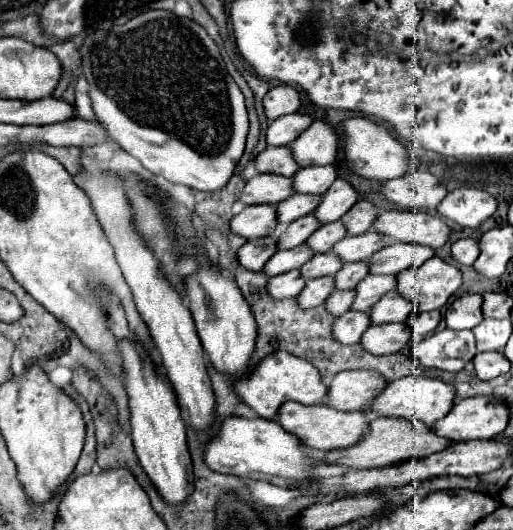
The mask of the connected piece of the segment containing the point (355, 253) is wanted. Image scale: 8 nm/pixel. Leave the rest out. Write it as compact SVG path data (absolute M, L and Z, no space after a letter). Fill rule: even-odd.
M368 231L364 235L346 235L340 239L334 247L332 253L340 257L342 263L354 263L354 261L366 261L370 259L376 251L386 247L390 243L390 237L384 237L376 231Z

